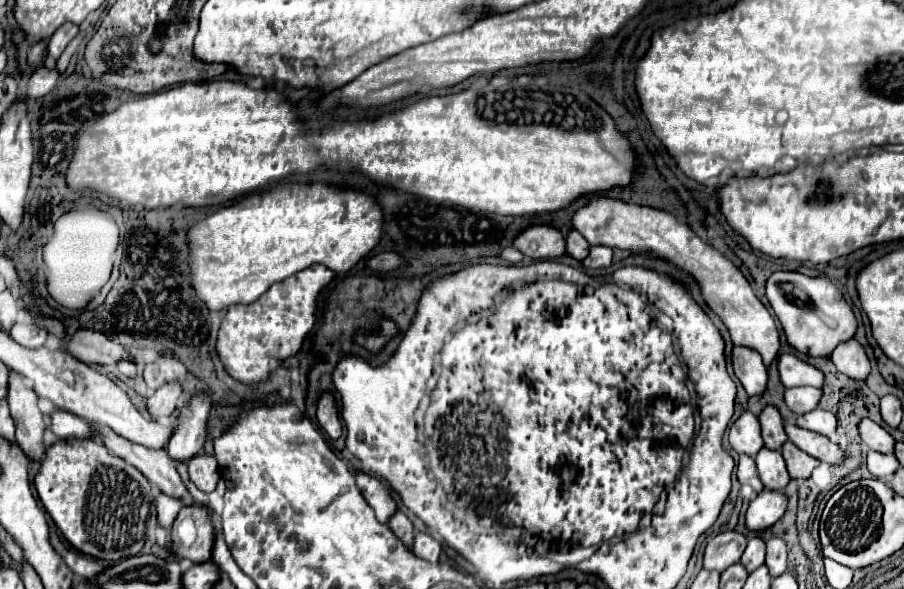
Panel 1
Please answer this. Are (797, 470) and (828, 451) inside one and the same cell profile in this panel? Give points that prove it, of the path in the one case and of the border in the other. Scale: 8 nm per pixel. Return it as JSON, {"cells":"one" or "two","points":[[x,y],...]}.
{"cells":"two","points":[[788,440],[793,442],[794,446],[799,447],[801,451],[818,459],[820,462]]}

